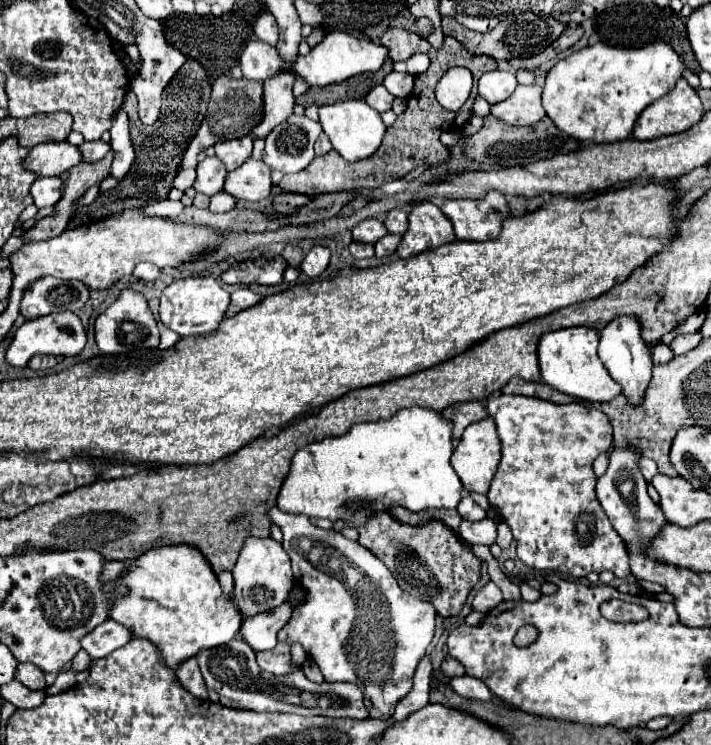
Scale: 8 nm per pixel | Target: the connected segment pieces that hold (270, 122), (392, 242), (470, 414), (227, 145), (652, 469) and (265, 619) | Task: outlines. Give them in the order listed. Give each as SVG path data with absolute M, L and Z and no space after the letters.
M280 72L264 82L264 118L262 124L254 128L254 138L266 138L274 126L284 122L294 112L292 86L294 76L290 72Z
M386 234L384 238L380 238L374 245L375 255L378 256L378 258L384 258L384 256L394 254L400 238L402 238L402 236L398 236L398 234Z
M462 402L462 404L456 404L456 406L450 406L442 412L442 416L446 420L452 422L454 426L454 438L460 440L464 428L472 422L480 422L484 420L488 414L486 410L482 408L482 402Z
M246 136L246 138L234 138L230 142L218 142L214 148L216 156L222 160L226 170L236 170L250 158L252 138Z
M642 458L642 460L640 460L640 470L642 470L646 482L650 482L650 480L658 474L658 466L656 466L656 462L650 460L650 458Z
M282 602L282 606L276 606L252 618L246 618L240 628L240 634L252 646L252 650L256 652L270 650L276 646L278 642L276 634L278 630L282 630L282 626L286 626L292 612L294 612L294 606L290 602Z

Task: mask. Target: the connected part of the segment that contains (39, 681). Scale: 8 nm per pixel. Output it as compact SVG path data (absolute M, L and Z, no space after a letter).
M20 664L18 672L16 672L16 680L22 682L24 686L28 686L30 690L44 690L46 688L44 672L32 664Z

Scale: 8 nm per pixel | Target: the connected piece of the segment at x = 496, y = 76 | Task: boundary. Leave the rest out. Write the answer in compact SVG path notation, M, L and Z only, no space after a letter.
M492 70L482 74L480 82L478 82L478 94L488 102L488 104L496 104L508 98L508 94L514 92L516 88L516 76L508 70Z

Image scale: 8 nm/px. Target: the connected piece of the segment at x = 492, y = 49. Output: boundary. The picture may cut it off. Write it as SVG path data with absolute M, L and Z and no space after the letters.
M524 12L520 16L510 16L502 22L498 22L498 26L492 32L480 34L480 32L472 32L468 28L464 28L462 24L458 24L452 16L444 16L442 18L442 32L448 36L454 36L458 42L462 42L462 46L476 56L490 56L496 60L512 60L512 58L524 58L524 56L532 56L538 54L540 50L544 50L546 46L550 46L566 28L568 24L564 22L556 22L554 18L546 18L546 16L538 16L532 12Z

